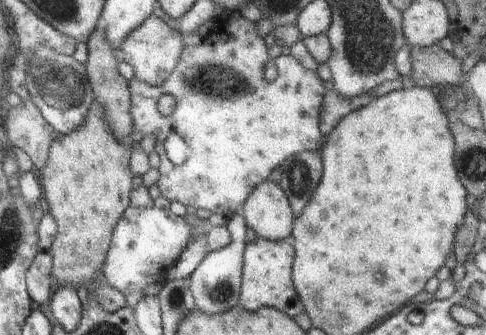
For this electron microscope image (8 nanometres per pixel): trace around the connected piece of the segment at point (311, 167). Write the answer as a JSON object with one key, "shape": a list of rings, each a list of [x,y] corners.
{"shape":[[[303,151],[288,156],[281,168],[282,176],[278,184],[288,195],[293,212],[299,216],[319,184],[323,170],[322,153]]]}

